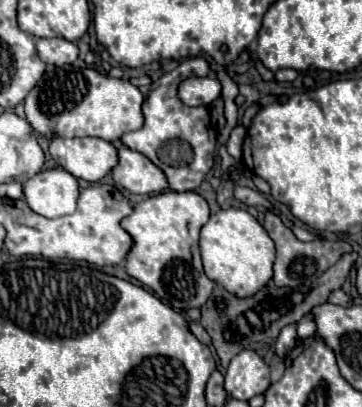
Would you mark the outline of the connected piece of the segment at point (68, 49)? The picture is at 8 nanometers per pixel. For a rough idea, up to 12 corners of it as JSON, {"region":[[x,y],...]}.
{"region":[[38,38],[40,60],[72,64],[78,46],[64,38]]}

